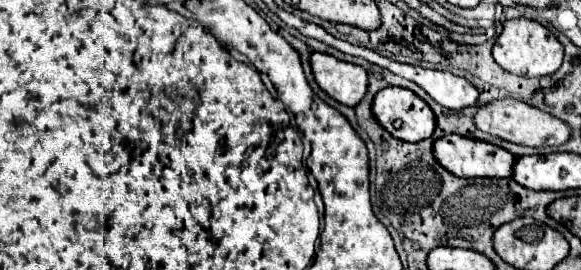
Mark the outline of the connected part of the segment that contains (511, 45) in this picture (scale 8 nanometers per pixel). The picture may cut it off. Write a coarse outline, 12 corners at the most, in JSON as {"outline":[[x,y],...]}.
{"outline":[[504,22],[492,48],[510,74],[548,76],[564,46],[542,24]]}

